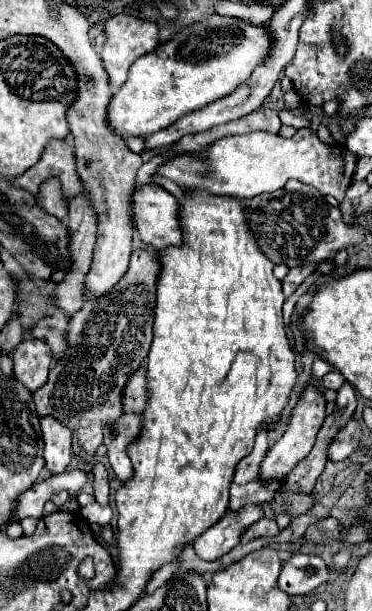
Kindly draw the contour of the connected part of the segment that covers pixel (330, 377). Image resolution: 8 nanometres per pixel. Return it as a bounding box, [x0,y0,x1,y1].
[322,370,344,390]

